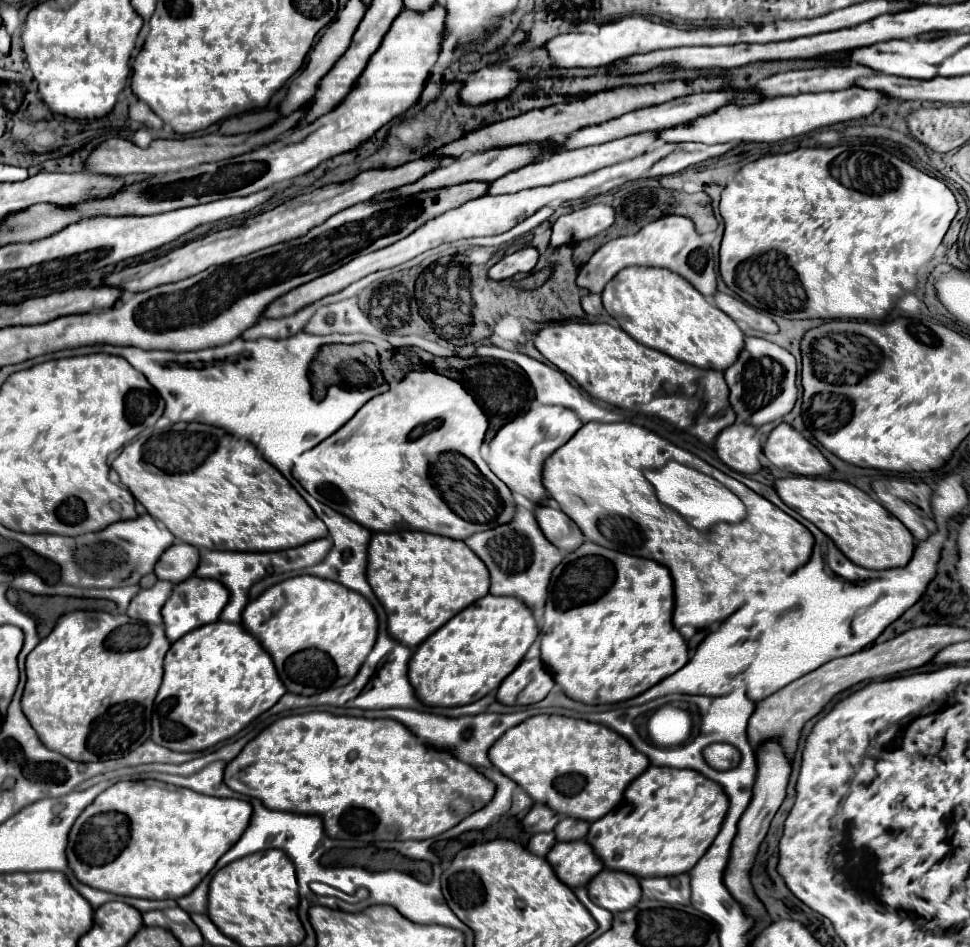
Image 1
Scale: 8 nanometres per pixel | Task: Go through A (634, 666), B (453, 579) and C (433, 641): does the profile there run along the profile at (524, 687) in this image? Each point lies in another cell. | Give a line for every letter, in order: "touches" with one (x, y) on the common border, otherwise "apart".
A: touches (546, 670)
B: apart
C: touches (508, 674)

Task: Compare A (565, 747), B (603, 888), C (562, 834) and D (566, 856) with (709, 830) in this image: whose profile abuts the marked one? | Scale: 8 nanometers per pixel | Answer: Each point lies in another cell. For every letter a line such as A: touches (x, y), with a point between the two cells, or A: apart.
A: touches (623, 796)
B: touches (623, 871)
C: touches (588, 830)
D: touches (595, 853)

